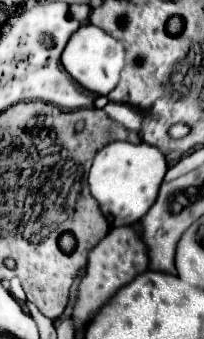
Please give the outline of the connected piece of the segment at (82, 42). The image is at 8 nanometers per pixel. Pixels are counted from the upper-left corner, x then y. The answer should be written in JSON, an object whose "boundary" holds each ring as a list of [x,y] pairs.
{"boundary":[[[84,24],[68,40],[68,44],[62,52],[62,64],[64,64],[64,70],[70,72],[70,76],[80,86],[84,86],[86,90],[90,90],[94,94],[106,96],[118,84],[120,70],[124,66],[124,48],[108,32],[102,32],[102,28],[98,28],[94,24]]]}

